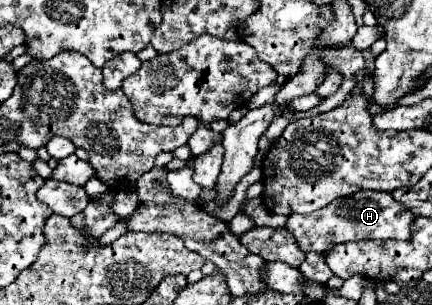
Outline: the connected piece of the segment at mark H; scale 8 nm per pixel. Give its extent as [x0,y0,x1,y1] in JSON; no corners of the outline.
[287,190,415,254]

